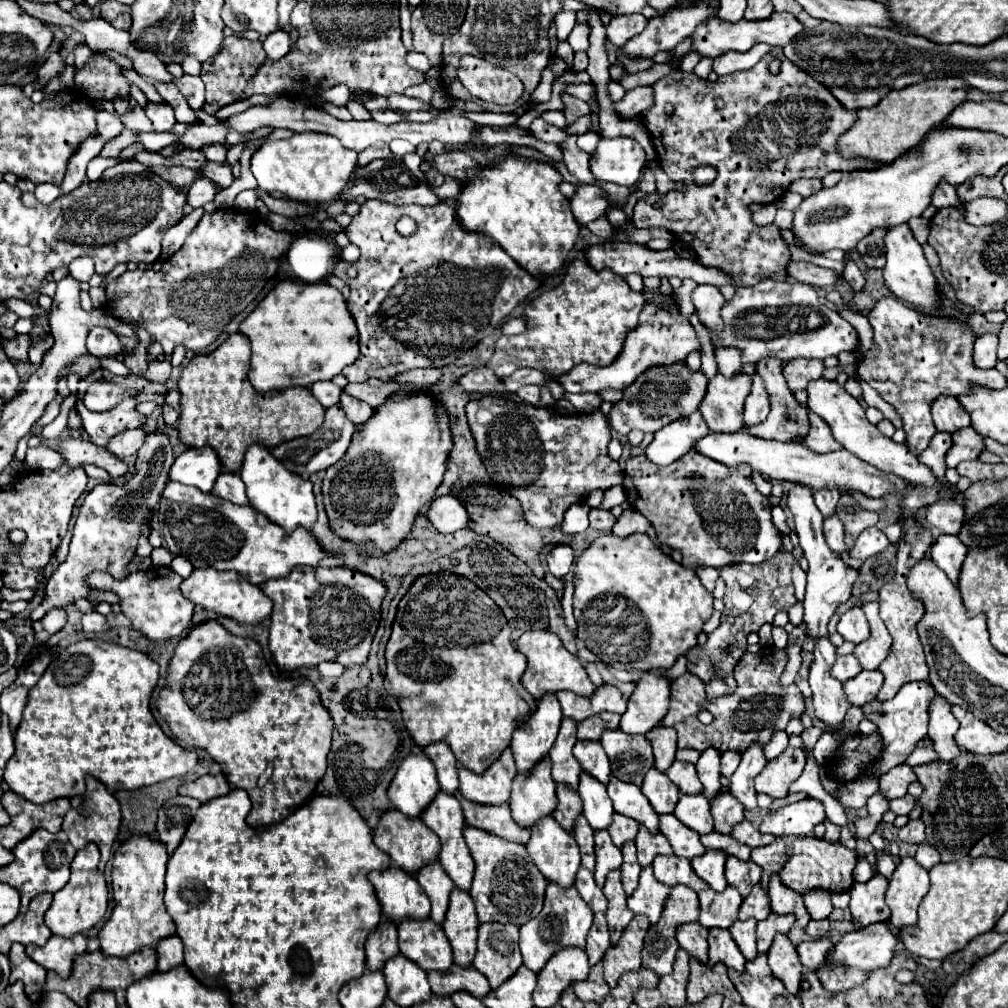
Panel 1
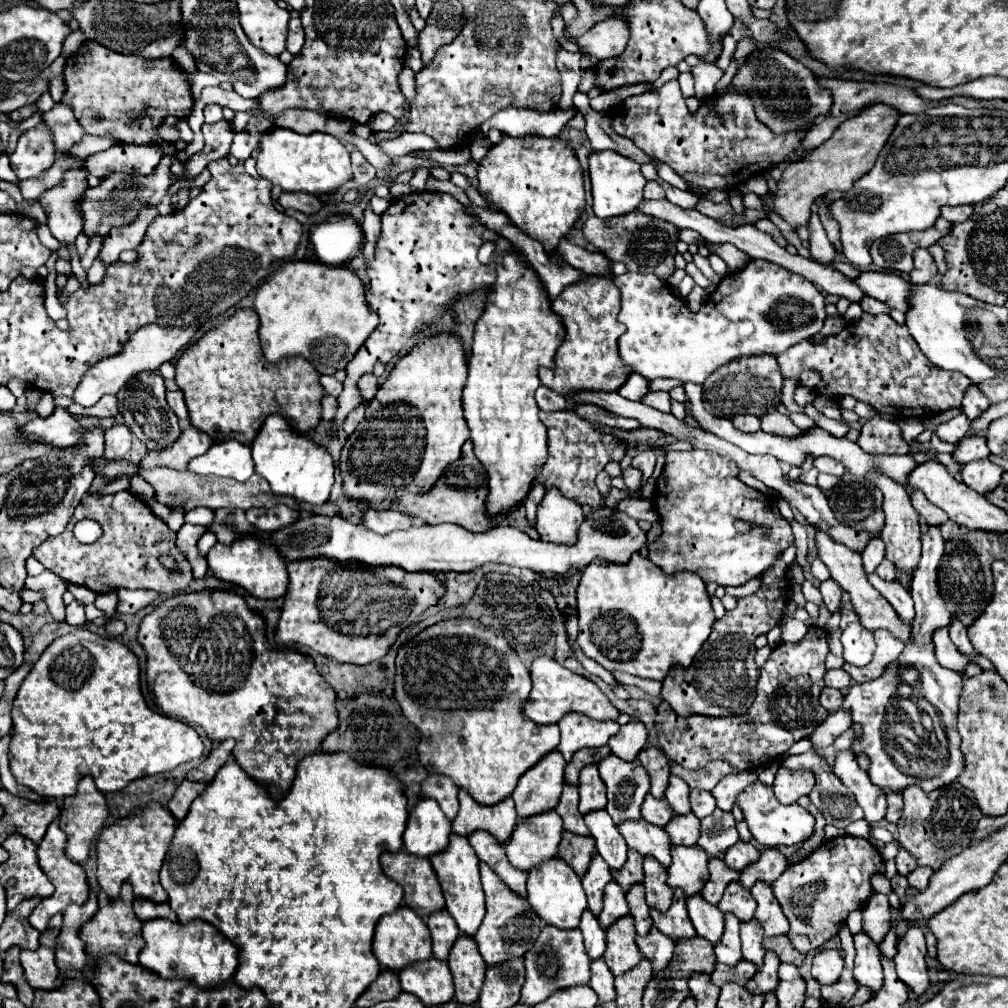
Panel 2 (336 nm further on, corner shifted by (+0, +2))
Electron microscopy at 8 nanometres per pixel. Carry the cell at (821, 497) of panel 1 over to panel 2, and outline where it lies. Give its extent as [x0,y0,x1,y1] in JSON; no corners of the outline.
[868,574,914,622]

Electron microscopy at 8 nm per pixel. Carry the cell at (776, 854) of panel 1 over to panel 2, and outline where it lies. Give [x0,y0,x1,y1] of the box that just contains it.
[750,882,790,936]

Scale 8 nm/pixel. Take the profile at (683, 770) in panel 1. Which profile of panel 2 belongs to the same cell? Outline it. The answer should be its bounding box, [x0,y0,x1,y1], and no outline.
[666,776,690,814]

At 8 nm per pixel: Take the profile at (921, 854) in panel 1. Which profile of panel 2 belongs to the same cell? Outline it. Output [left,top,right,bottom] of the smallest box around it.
[908,866,932,890]

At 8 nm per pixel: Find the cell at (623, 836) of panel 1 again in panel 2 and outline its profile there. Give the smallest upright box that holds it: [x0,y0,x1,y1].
[612,850,644,892]

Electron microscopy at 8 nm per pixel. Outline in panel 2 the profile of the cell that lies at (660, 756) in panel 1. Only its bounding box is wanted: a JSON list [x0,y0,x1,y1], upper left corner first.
[638,748,670,798]

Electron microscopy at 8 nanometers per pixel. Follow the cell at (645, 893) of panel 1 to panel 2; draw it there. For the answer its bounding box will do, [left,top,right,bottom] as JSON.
[636,928,674,974]

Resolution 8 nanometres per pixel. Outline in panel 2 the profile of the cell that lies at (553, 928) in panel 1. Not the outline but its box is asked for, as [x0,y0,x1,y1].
[520,926,590,1006]

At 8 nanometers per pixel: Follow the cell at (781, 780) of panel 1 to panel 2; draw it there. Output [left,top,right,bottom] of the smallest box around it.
[774,766,814,804]

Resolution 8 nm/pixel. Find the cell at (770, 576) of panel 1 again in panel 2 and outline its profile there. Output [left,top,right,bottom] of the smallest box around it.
[662,560,788,718]

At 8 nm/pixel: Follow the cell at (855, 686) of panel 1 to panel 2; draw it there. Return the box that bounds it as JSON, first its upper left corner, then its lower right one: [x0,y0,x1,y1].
[810,710,852,750]

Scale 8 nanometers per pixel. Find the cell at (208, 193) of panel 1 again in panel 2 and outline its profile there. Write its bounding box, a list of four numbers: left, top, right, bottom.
[230,134,260,160]

